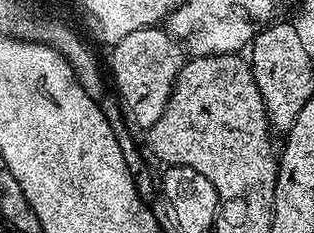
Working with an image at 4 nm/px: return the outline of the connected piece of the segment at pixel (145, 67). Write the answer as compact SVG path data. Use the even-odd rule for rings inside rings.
M164 28L130 32L130 36L122 36L122 40L114 43L111 50L112 82L116 85L120 110L124 113L125 120L141 128L153 126L172 94L172 86L186 61L185 51Z

